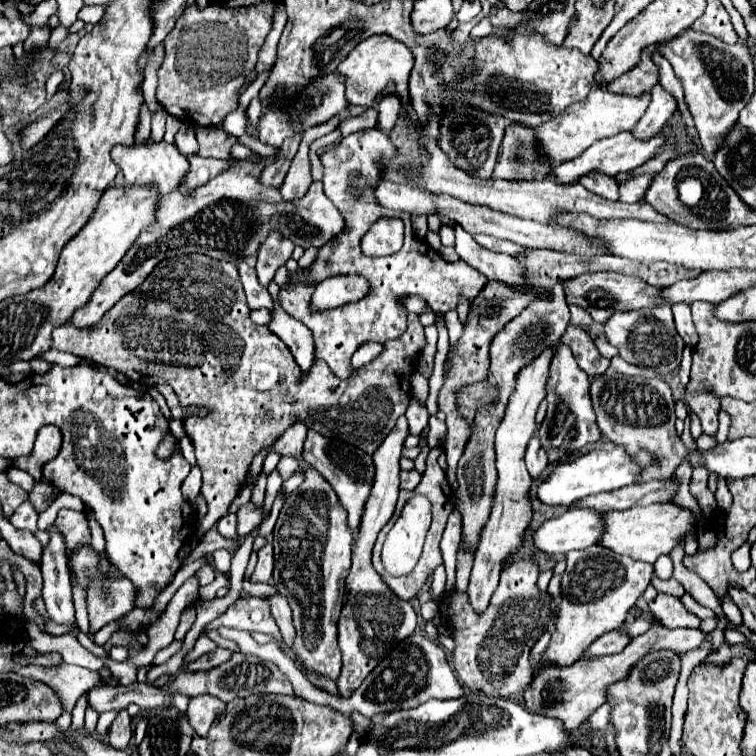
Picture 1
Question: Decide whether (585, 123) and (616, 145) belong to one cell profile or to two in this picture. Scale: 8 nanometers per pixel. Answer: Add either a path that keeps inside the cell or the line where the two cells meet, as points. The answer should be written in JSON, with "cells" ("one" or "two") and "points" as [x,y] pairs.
{"cells":"two","points":[[552,165],[559,165],[577,158],[587,148],[590,148],[595,142],[603,138],[617,136],[621,132],[630,131]]}

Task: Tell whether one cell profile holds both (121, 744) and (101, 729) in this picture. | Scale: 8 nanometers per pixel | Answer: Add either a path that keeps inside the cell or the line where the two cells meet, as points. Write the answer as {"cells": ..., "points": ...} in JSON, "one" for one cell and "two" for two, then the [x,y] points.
{"cells":"two","points":[[110,729],[111,724],[113,724],[115,718],[117,718],[119,711]]}

